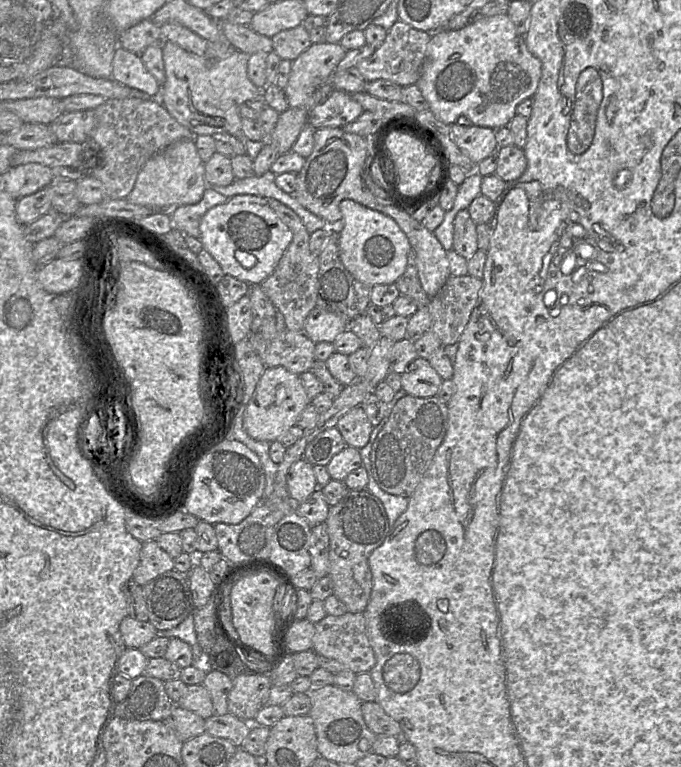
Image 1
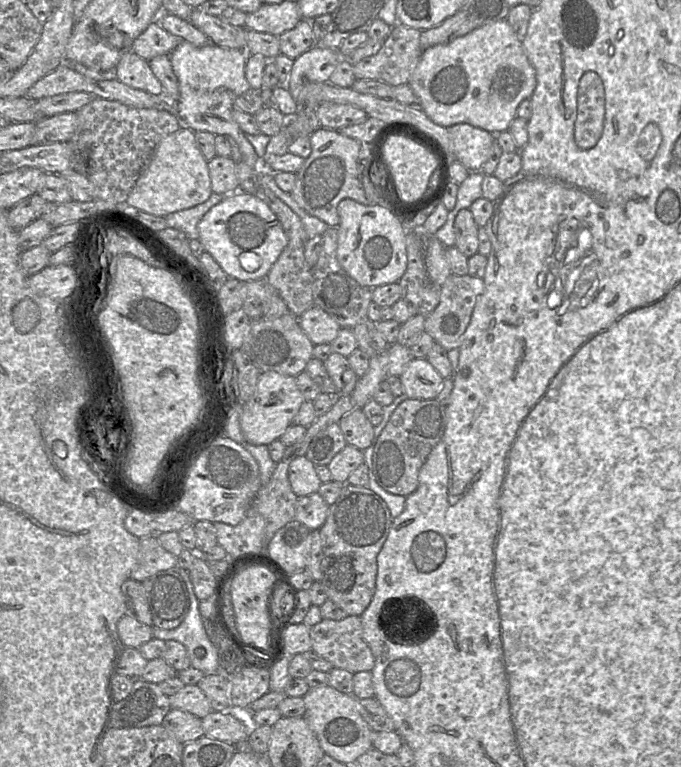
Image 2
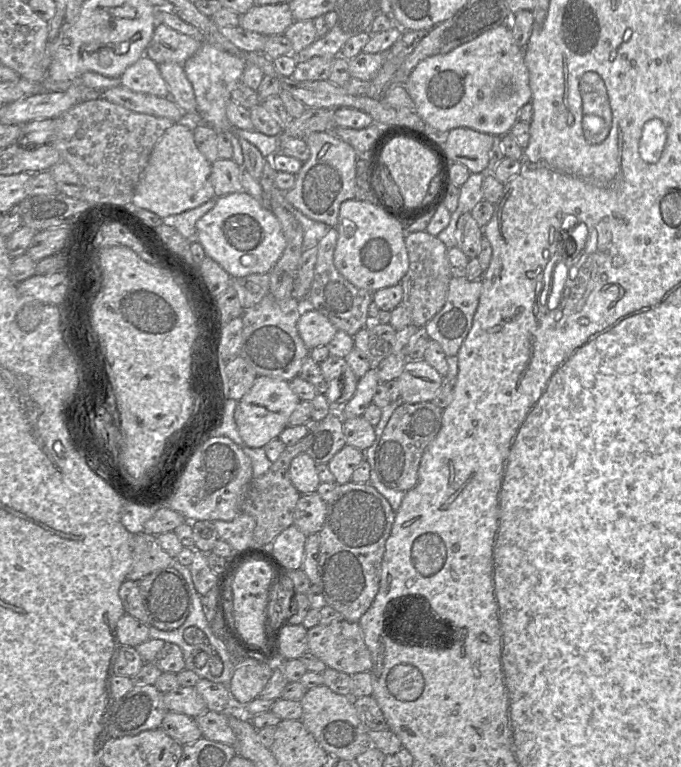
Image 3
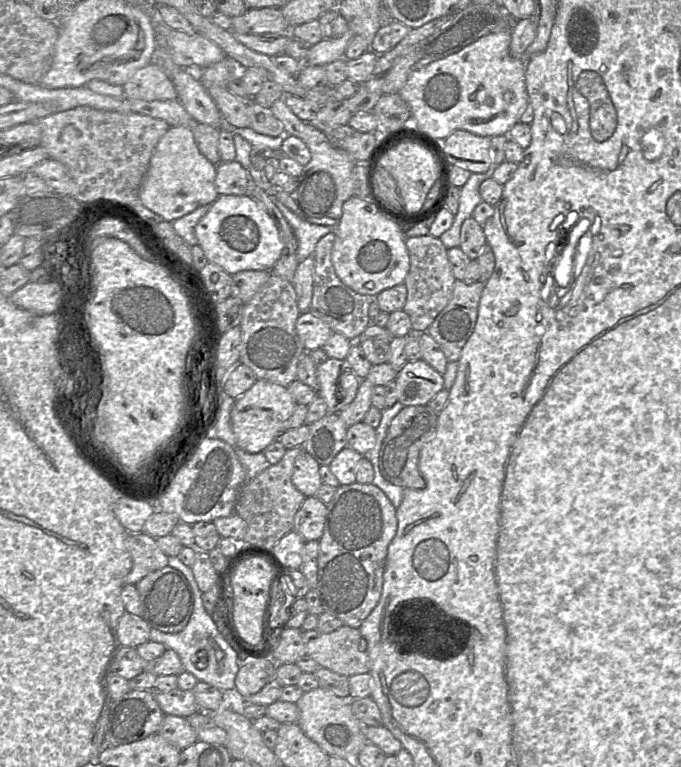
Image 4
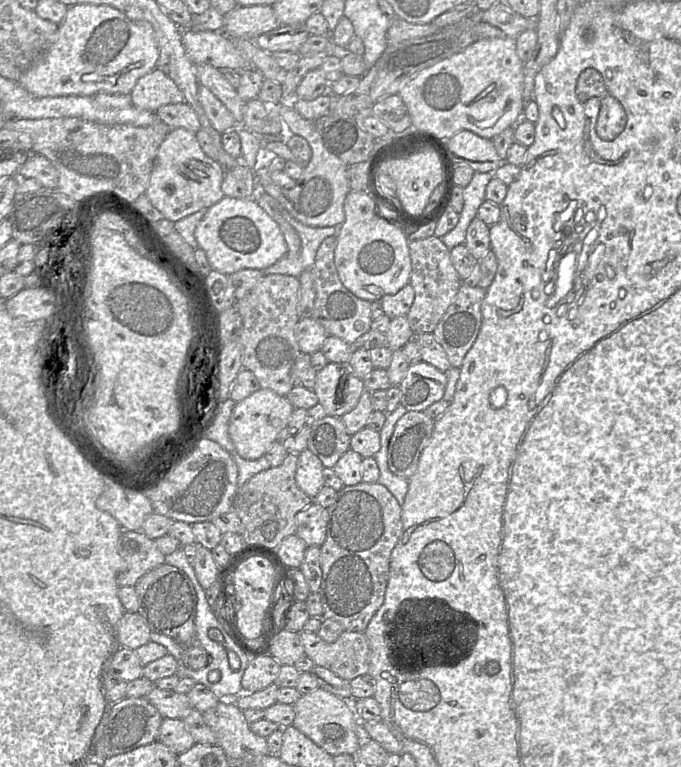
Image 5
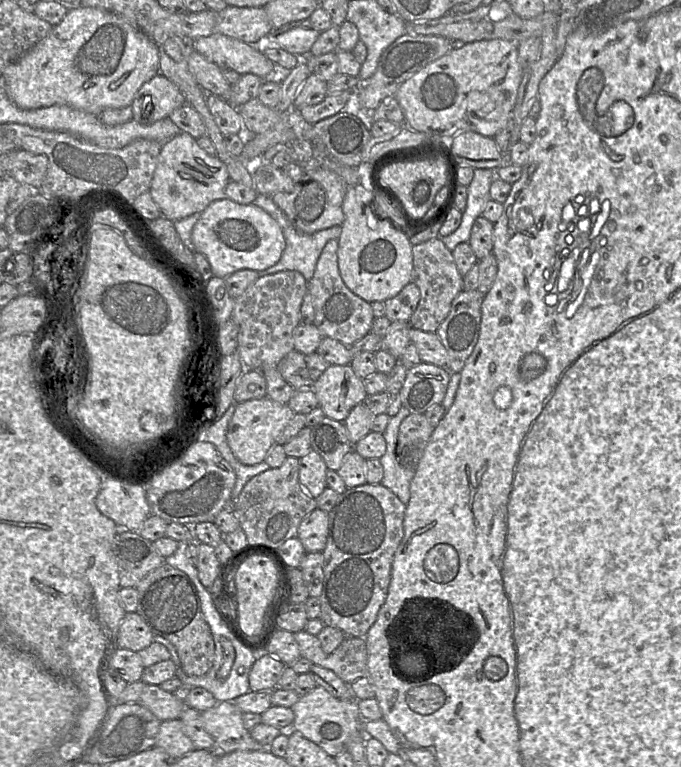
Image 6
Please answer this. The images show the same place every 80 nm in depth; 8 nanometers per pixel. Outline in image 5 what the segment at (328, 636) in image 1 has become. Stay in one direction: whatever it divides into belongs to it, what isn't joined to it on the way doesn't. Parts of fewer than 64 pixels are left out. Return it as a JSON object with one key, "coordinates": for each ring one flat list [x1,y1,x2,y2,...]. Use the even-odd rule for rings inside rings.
{"coordinates":[[302,631,304,653,316,666,351,681,369,672,369,645,364,632,344,631,336,641,327,643,317,633]]}

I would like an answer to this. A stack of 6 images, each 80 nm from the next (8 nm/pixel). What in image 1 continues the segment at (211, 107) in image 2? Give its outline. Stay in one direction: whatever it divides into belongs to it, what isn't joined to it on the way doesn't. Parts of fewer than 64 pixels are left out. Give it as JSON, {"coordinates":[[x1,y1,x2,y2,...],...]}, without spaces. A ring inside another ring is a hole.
{"coordinates":[[163,41,162,54,166,79,160,88,159,101,169,114,194,136,229,133,243,138,239,106,261,97,262,91,248,77,249,55,236,50,224,59,206,59,170,41]]}

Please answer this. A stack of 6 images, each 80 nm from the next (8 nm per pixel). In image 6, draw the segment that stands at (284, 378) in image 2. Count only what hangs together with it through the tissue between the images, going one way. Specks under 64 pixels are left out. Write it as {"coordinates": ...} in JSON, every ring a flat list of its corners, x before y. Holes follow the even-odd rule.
{"coordinates":[[267,396,236,404,227,429,227,443,233,455,244,465,263,462,267,452,276,443,276,439,293,414,288,404,278,403]]}

